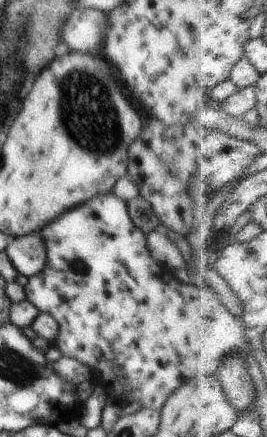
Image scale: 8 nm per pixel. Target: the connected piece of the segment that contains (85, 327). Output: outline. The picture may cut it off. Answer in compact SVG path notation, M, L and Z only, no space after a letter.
M112 192L102 194L88 200L88 202L84 202L84 204L80 204L80 206L76 206L76 208L72 208L72 210L66 210L62 216L58 216L50 224L46 224L38 233L44 242L46 263L39 274L28 278L28 284L24 287L25 296L26 300L39 312L47 313L54 318L59 327L59 334L52 342L36 337L31 340L31 344L40 353L48 353L49 349L54 346L58 348L64 357L76 359L84 364L94 375L94 387L104 387L104 394L107 395L108 402L117 402L121 407L141 406L143 409L161 411L168 396L190 378L199 377L200 375L219 374L219 370L224 365L226 358L232 353L242 355L245 358L246 343L250 344L250 340L247 338L245 320L238 305L230 298L223 285L212 277L208 280L208 284L202 282L200 278L202 276L206 278L207 274L205 272L197 278L185 278L173 270L170 272L166 266L154 262L147 248L146 236L132 223L128 215L127 202L121 200L117 195Z

